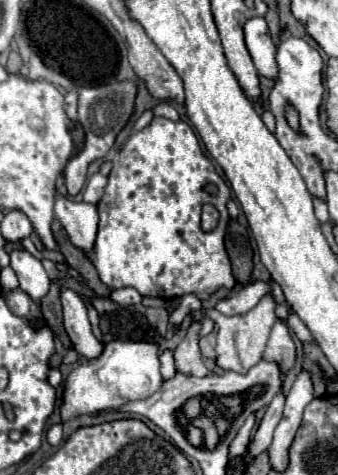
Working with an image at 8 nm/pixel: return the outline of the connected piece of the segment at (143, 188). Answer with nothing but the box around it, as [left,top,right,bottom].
[91,118,235,300]

